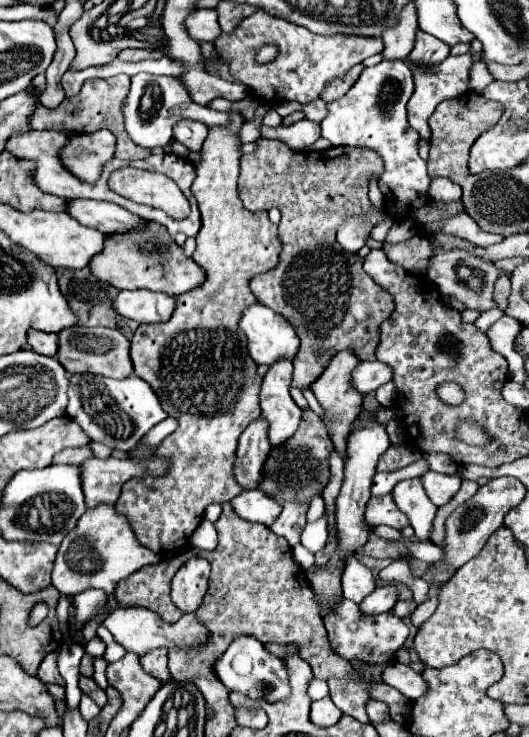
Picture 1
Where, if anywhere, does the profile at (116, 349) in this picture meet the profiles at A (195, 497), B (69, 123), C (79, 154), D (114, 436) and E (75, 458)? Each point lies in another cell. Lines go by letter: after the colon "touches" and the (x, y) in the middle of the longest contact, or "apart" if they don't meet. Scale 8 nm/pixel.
A: touches (130, 356)
B: apart
C: apart
D: touches (101, 375)
E: apart

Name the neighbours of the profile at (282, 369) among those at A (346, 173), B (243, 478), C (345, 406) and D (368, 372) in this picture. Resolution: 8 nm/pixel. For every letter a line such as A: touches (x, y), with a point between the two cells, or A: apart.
A: touches (291, 373)
B: touches (268, 429)
C: apart
D: apart

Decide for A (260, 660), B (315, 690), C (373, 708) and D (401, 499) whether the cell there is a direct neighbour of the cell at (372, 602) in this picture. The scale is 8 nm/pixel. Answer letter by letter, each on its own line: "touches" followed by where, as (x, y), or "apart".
A: apart
B: apart
C: apart
D: apart

